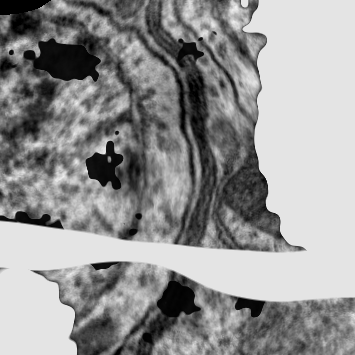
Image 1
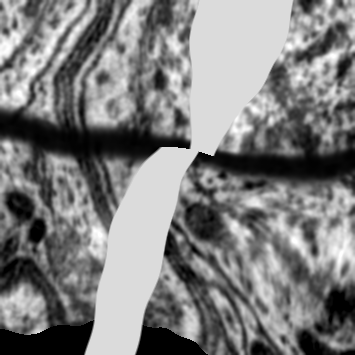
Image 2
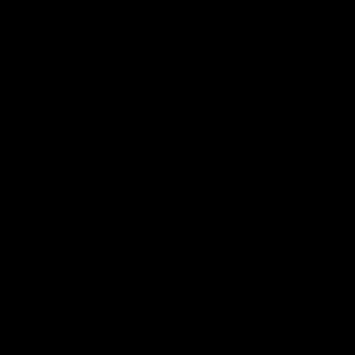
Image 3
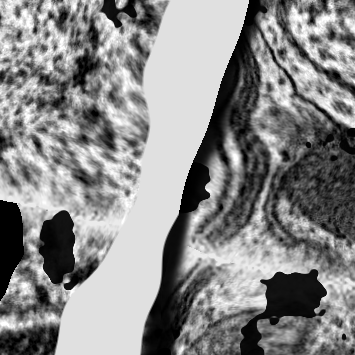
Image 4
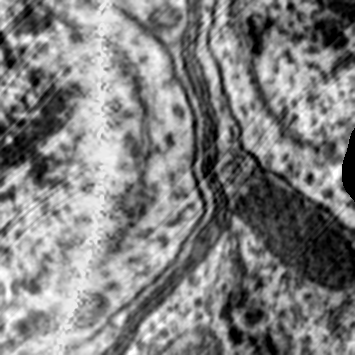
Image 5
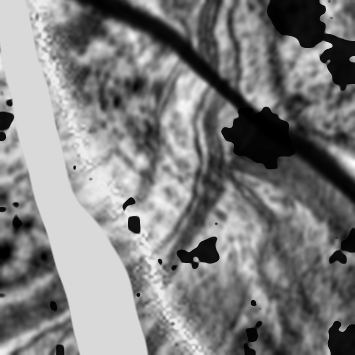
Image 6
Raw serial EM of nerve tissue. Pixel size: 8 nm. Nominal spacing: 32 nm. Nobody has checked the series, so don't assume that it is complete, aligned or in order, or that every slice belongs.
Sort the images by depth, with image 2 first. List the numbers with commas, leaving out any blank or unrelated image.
2, 5, 6, 1, 4

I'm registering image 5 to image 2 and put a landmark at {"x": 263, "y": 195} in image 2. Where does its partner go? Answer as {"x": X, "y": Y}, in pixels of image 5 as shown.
{"x": 21, "y": 301}

